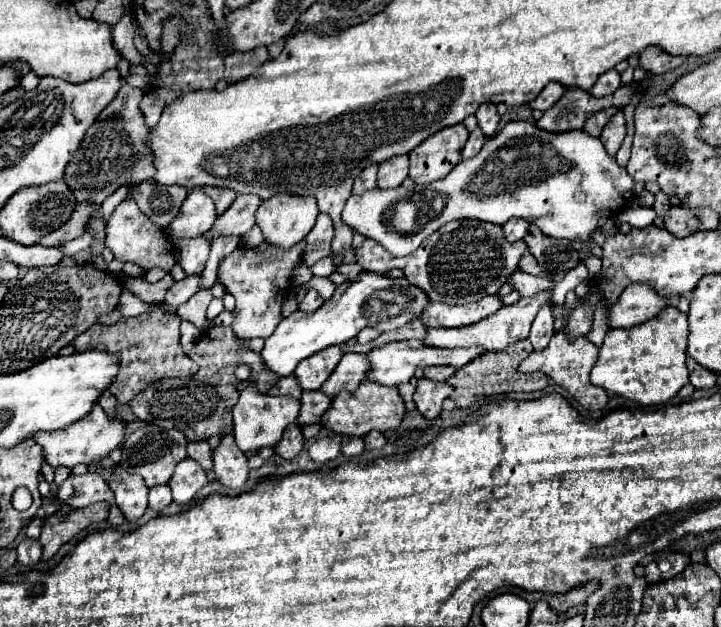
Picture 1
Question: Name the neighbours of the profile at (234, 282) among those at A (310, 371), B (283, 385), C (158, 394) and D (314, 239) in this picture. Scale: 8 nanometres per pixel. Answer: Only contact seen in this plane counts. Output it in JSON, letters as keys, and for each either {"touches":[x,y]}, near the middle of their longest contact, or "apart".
{"A":"apart","B":"apart","C":{"touches":[236,335]},"D":{"touches":[304,251]}}

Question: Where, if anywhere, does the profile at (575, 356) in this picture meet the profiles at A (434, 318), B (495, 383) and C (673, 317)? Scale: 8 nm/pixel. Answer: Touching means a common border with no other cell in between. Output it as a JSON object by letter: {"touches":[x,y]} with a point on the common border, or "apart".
{"A":"apart","B":{"touches":[533,371]},"C":{"touches":[592,382]}}

